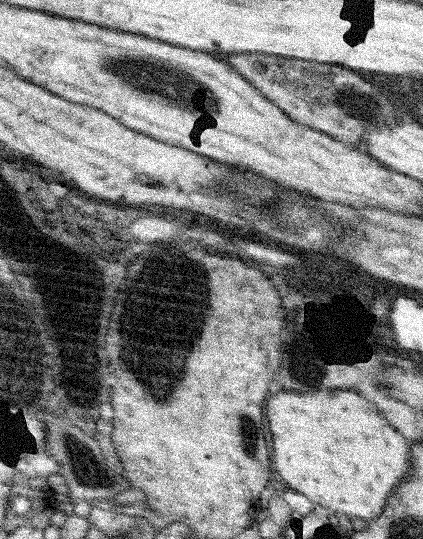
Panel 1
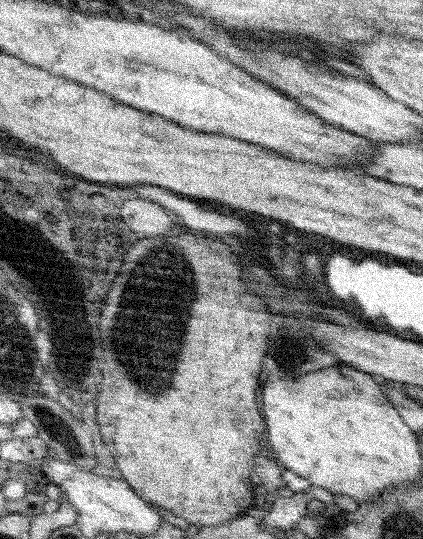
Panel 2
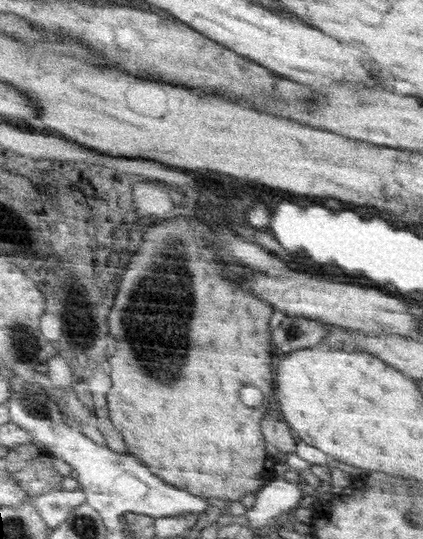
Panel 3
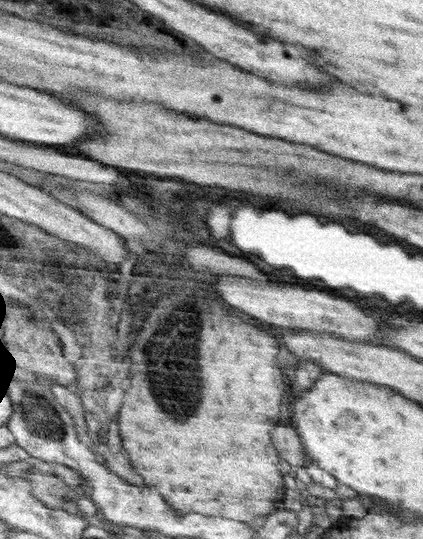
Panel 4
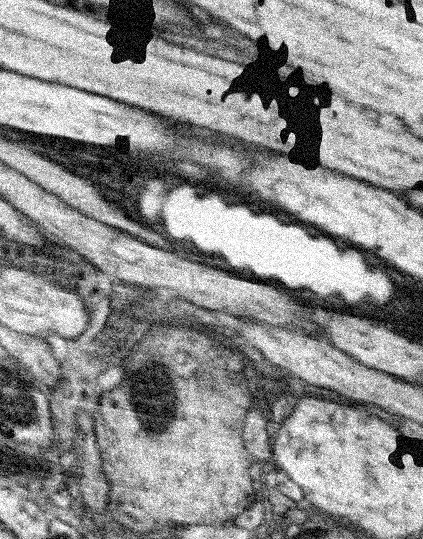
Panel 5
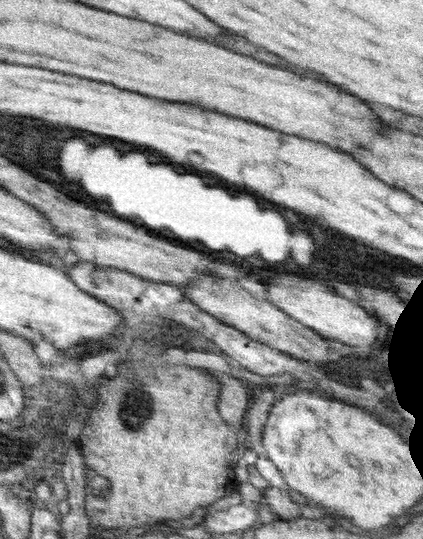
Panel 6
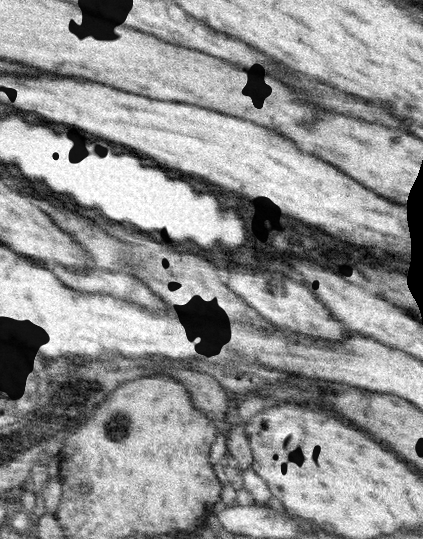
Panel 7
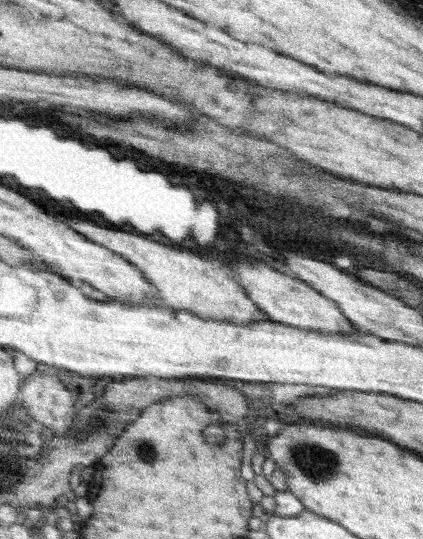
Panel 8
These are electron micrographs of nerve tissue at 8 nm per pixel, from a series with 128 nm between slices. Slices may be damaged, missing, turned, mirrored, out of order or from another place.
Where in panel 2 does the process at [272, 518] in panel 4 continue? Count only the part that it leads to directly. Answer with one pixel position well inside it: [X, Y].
[284, 513]

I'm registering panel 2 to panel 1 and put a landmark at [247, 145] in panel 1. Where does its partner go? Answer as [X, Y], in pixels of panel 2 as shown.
[232, 123]

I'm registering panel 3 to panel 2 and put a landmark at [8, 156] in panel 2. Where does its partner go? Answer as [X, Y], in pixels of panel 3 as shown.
[7, 139]

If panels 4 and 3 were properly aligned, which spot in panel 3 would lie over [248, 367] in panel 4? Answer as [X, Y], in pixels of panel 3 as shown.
[234, 345]

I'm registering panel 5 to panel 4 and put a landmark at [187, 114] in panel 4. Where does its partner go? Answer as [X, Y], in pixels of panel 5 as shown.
[184, 116]

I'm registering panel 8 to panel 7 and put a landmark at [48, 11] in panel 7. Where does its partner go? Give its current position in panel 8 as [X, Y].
[71, 28]

